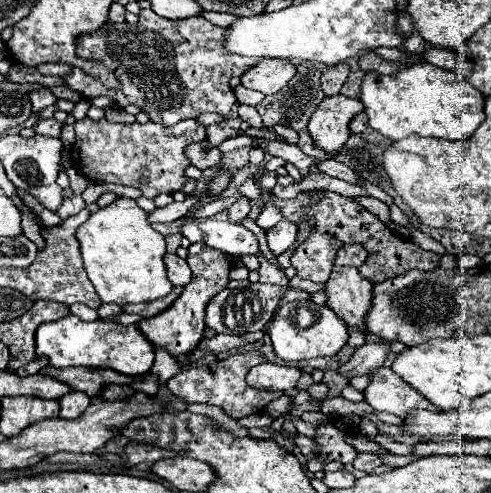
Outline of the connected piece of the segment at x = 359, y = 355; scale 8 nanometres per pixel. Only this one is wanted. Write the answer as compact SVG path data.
M378 340L378 342L366 342L364 346L360 346L354 356L340 366L340 374L346 376L360 376L360 374L368 374L376 368L380 368L386 358L390 354L390 342L388 340Z

